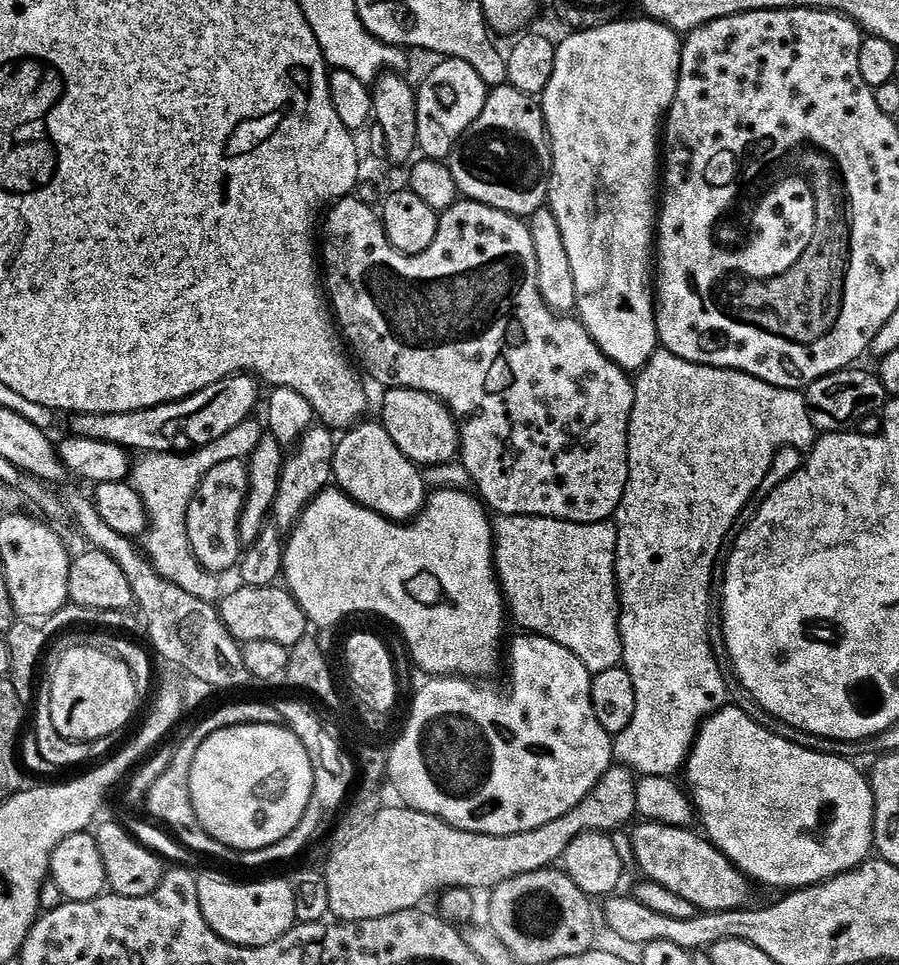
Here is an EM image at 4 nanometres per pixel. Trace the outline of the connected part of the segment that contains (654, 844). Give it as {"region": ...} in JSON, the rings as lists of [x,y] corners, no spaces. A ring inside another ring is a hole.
{"region":[[[651,822],[637,823],[637,828],[632,832],[632,852],[636,855],[636,864],[644,871],[647,879],[666,886],[666,890],[674,890],[681,898],[686,898],[701,913],[734,911],[743,909],[752,896],[753,885],[743,872],[739,872],[732,863],[712,845],[712,841],[703,835],[695,836],[688,828],[675,828],[665,824]]]}

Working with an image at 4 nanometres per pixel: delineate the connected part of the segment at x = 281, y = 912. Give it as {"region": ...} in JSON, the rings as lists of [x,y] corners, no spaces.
{"region":[[[201,875],[198,879],[198,902],[210,927],[226,942],[240,944],[243,948],[266,946],[282,938],[297,923],[294,890],[287,879],[235,884],[224,876]]]}

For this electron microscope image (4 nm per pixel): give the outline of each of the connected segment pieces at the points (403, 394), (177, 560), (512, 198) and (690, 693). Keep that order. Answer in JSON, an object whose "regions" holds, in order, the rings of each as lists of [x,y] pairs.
{"regions":[[[[390,388],[383,393],[384,401],[380,404],[379,423],[383,424],[386,434],[394,438],[394,446],[406,454],[418,466],[435,466],[437,464],[450,464],[457,459],[460,450],[460,426],[447,404],[443,404],[436,396],[426,394],[422,390],[409,388]]],[[[250,418],[234,426],[230,434],[222,434],[218,442],[202,446],[187,454],[175,452],[149,452],[131,465],[130,483],[145,504],[148,512],[147,531],[142,536],[142,551],[148,557],[154,570],[175,586],[180,586],[189,594],[194,594],[203,602],[215,605],[221,599],[220,584],[213,573],[206,571],[198,562],[186,534],[186,514],[202,478],[223,460],[244,460],[258,448],[266,435],[266,428],[256,418]]],[[[507,86],[491,89],[486,106],[478,118],[460,136],[446,161],[450,174],[454,174],[457,193],[479,204],[502,210],[511,216],[530,218],[548,203],[548,188],[552,185],[552,144],[544,124],[544,110],[535,96],[522,94]]],[[[658,350],[649,358],[644,368],[640,369],[634,383],[636,397],[628,427],[628,481],[614,523],[616,525],[616,587],[620,593],[620,637],[624,647],[622,667],[628,671],[634,682],[634,698],[638,702],[634,706],[634,722],[630,722],[630,726],[614,738],[614,756],[623,767],[635,770],[640,776],[675,777],[688,759],[688,753],[692,750],[692,744],[696,740],[696,733],[699,732],[701,724],[709,716],[713,716],[719,708],[729,703],[728,684],[724,681],[724,672],[720,669],[715,654],[712,653],[711,642],[708,641],[708,615],[712,612],[712,571],[715,568],[717,571],[718,561],[726,548],[726,541],[737,527],[736,519],[743,514],[744,507],[748,503],[753,503],[758,486],[762,486],[762,478],[766,478],[766,470],[770,470],[770,462],[774,462],[774,454],[777,450],[786,446],[794,446],[801,450],[811,449],[818,439],[818,433],[810,422],[808,403],[804,401],[803,391],[770,386],[770,382],[762,382],[745,372],[686,362],[686,358],[678,358],[674,354]]]]}

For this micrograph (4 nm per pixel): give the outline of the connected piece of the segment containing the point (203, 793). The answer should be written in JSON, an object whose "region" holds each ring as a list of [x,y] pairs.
{"region":[[[283,723],[279,724],[235,724],[232,728],[223,728],[207,736],[195,745],[190,766],[190,778],[186,794],[194,802],[194,814],[198,818],[203,835],[209,840],[217,840],[220,844],[233,848],[238,852],[257,852],[266,846],[280,844],[298,822],[302,822],[302,814],[306,814],[306,806],[310,806],[310,798],[314,790],[314,766],[310,762],[310,754],[306,754],[306,746],[298,742],[298,738]]]}

